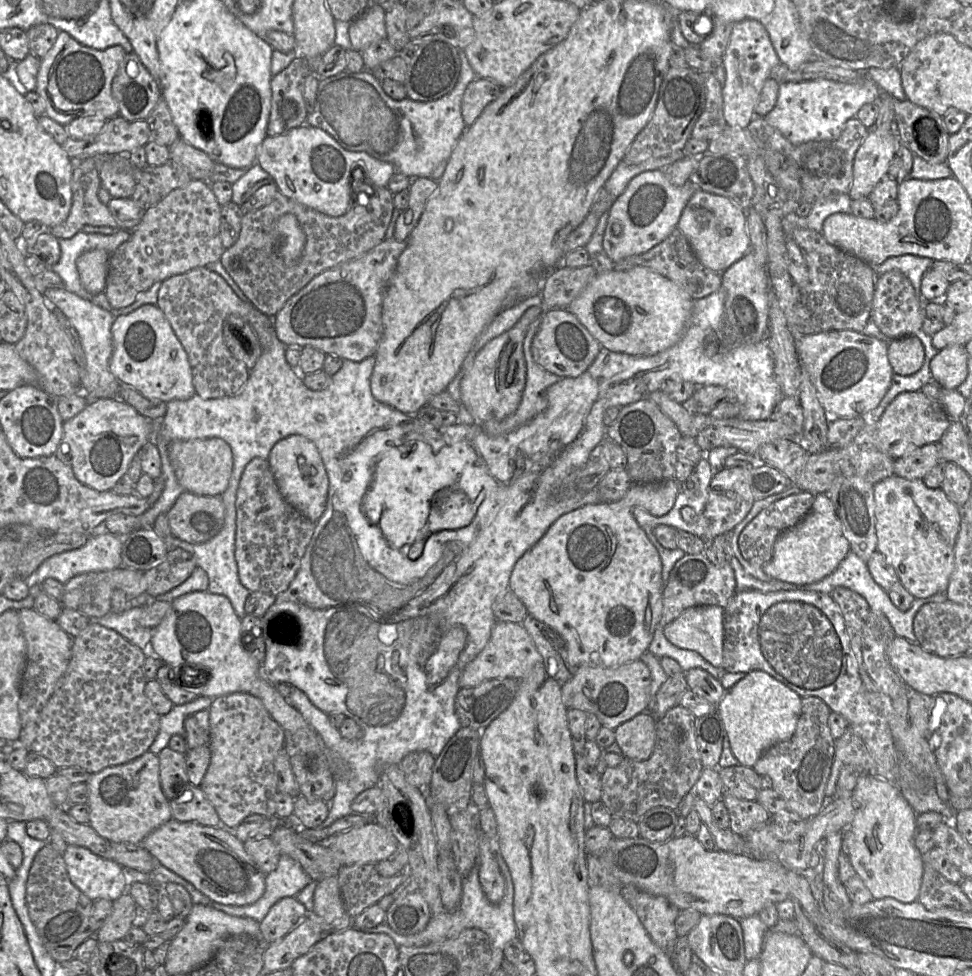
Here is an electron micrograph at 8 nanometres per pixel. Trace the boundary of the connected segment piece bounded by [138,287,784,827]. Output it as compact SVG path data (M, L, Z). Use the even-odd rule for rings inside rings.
M719 288L710 295L693 300L691 315L681 339L669 349L652 356L634 356L626 353L612 352L601 348L594 362L589 368L578 377L562 378L546 390L548 406L545 411L534 417L528 423L520 426L514 431L502 436L490 436L482 427L474 424L474 418L468 412L461 401L460 383L464 375L471 368L478 352L490 340L510 330L520 320L523 314L533 306L540 306L541 296L534 296L525 299L513 307L501 311L485 328L475 340L473 346L465 357L461 368L453 380L448 384L446 391L458 403L459 410L456 414L458 423L451 426L434 426L416 418L416 414L407 415L386 404L377 401L370 390L370 377L375 365L375 357L370 356L360 362L343 360L340 369L331 376L331 382L327 388L320 391L308 389L302 382L302 375L297 369L293 369L286 361L285 351L287 346L276 336L274 326L273 334L267 347L262 348L262 353L255 366L250 370L249 378L244 387L235 395L202 399L196 393L187 400L173 400L166 403L166 412L160 421L153 421L153 444L158 448L161 458L161 476L163 491L159 499L145 513L138 516L141 527L152 527L160 514L167 514L178 496L185 490L178 483L174 469L170 463L168 449L172 442L177 440L220 438L225 441L232 451L233 469L227 489L220 495L225 508L225 518L222 529L210 540L201 544L191 544L176 537L173 538L172 547L181 548L190 552L196 561L197 567L201 567L208 575L208 592L226 596L232 604L237 616L242 619L245 615L245 601L250 591L240 582L238 568L235 560L235 535L236 535L236 494L239 481L244 468L253 458L268 459L272 447L280 440L290 435L300 435L310 440L316 446L322 457L328 479L329 489L326 502L326 509L315 525L313 536L306 547L301 559L301 565L296 576L282 593L278 594L274 603L269 607L262 617L262 633L265 640L266 654L262 664L262 674L271 684L288 683L292 685L292 692L288 697L289 702L297 709L306 722L320 735L327 748L336 752L351 769L347 780L337 779L335 782L335 795L330 802L330 811L325 821L319 827L329 827L338 819L351 814L351 804L362 791L379 784L380 774L388 765L398 765L401 760L413 751L428 751L434 757L438 757L448 741L459 730L461 724L455 712L455 699L460 690L459 678L466 665L473 660L486 646L496 622L494 615L494 603L499 595L509 589L509 579L517 560L531 547L533 547L546 533L549 527L563 514L573 511L586 504L600 503L600 497L596 488L572 496L558 496L558 487L562 481L574 470L584 466L588 461L593 448L602 443L606 438L606 426L603 422L605 411L611 406L623 407L640 401L657 390L661 390L667 379L684 380L696 384L698 387L706 385L719 385L729 390L728 402L739 402L741 412L738 417L748 420L768 420L774 412L775 407L784 397L782 389L775 377L774 359L767 344L767 339L754 344L718 344L717 348L707 345L707 339L720 332L724 327L724 302L726 291ZM281 612L290 612L297 617L295 633L287 633L285 642L278 640L278 636L269 632L269 621ZM343 713L346 717L352 718L362 729L363 736L358 740L347 740L342 737L338 728L334 727L328 714Z

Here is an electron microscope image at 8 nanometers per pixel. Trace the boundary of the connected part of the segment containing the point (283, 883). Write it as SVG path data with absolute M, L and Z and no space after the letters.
M281 855L277 868L266 875L265 892L255 903L236 906L213 901L208 906L228 915L252 918L260 923L275 903L285 897L296 897L311 881L299 862L288 855Z

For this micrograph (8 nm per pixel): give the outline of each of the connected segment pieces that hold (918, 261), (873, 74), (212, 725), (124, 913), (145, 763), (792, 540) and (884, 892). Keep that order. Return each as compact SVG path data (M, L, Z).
M904 254L887 258L881 264L874 266L874 271L877 276L891 270L901 271L910 280L919 296L922 277L933 263L934 260L927 257Z
M899 67L870 68L862 73L861 78L850 83L830 79L783 82L779 85L774 108L763 117L794 145L808 141L835 140L840 136L846 121L855 117L863 105L879 100L882 90L897 100L906 99Z
M244 692L214 698L209 708L209 734L211 761L199 787L215 808L221 826L234 830L250 815L277 816L274 797L278 789L274 762L285 745L285 731L271 717L262 701Z
M128 892L113 901L110 916L95 935L98 942L123 940L133 926L136 906L136 902Z
M148 750L125 764L106 767L90 774L85 783L91 827L111 843L141 844L153 830L173 819L170 801L160 785L159 772L158 755Z
M825 493L816 494L809 512L794 527L782 532L773 545L772 557L762 570L774 580L796 585L811 584L831 574L850 551L842 524Z
M861 774L852 792L855 815L843 832L842 851L850 858L852 867L872 894L873 899L894 898L902 903L918 900L923 877L925 856L915 846L917 813L903 797L899 789L885 779L869 774Z

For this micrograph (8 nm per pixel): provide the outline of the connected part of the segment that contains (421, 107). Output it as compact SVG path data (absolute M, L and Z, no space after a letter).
M459 49L459 57L461 72L457 84L452 91L433 101L416 101L409 97L395 100L385 93L381 81L366 69L361 72L350 72L346 69L334 76L319 79L314 104L308 112L306 124L326 131L346 150L363 151L376 159L391 163L396 172L403 173L410 179L430 178L435 167L449 159L459 138L468 127L462 117L461 103L467 86L477 75L464 49Z

